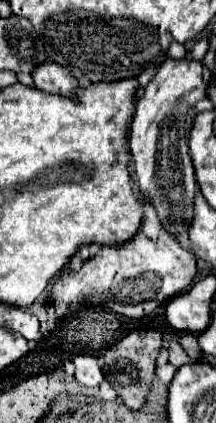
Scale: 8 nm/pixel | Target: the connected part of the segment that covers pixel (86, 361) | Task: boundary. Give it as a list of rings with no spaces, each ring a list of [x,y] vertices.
[[[79,354],[73,358],[73,364],[75,364],[75,378],[79,384],[93,388],[103,382],[103,374],[95,356]]]

